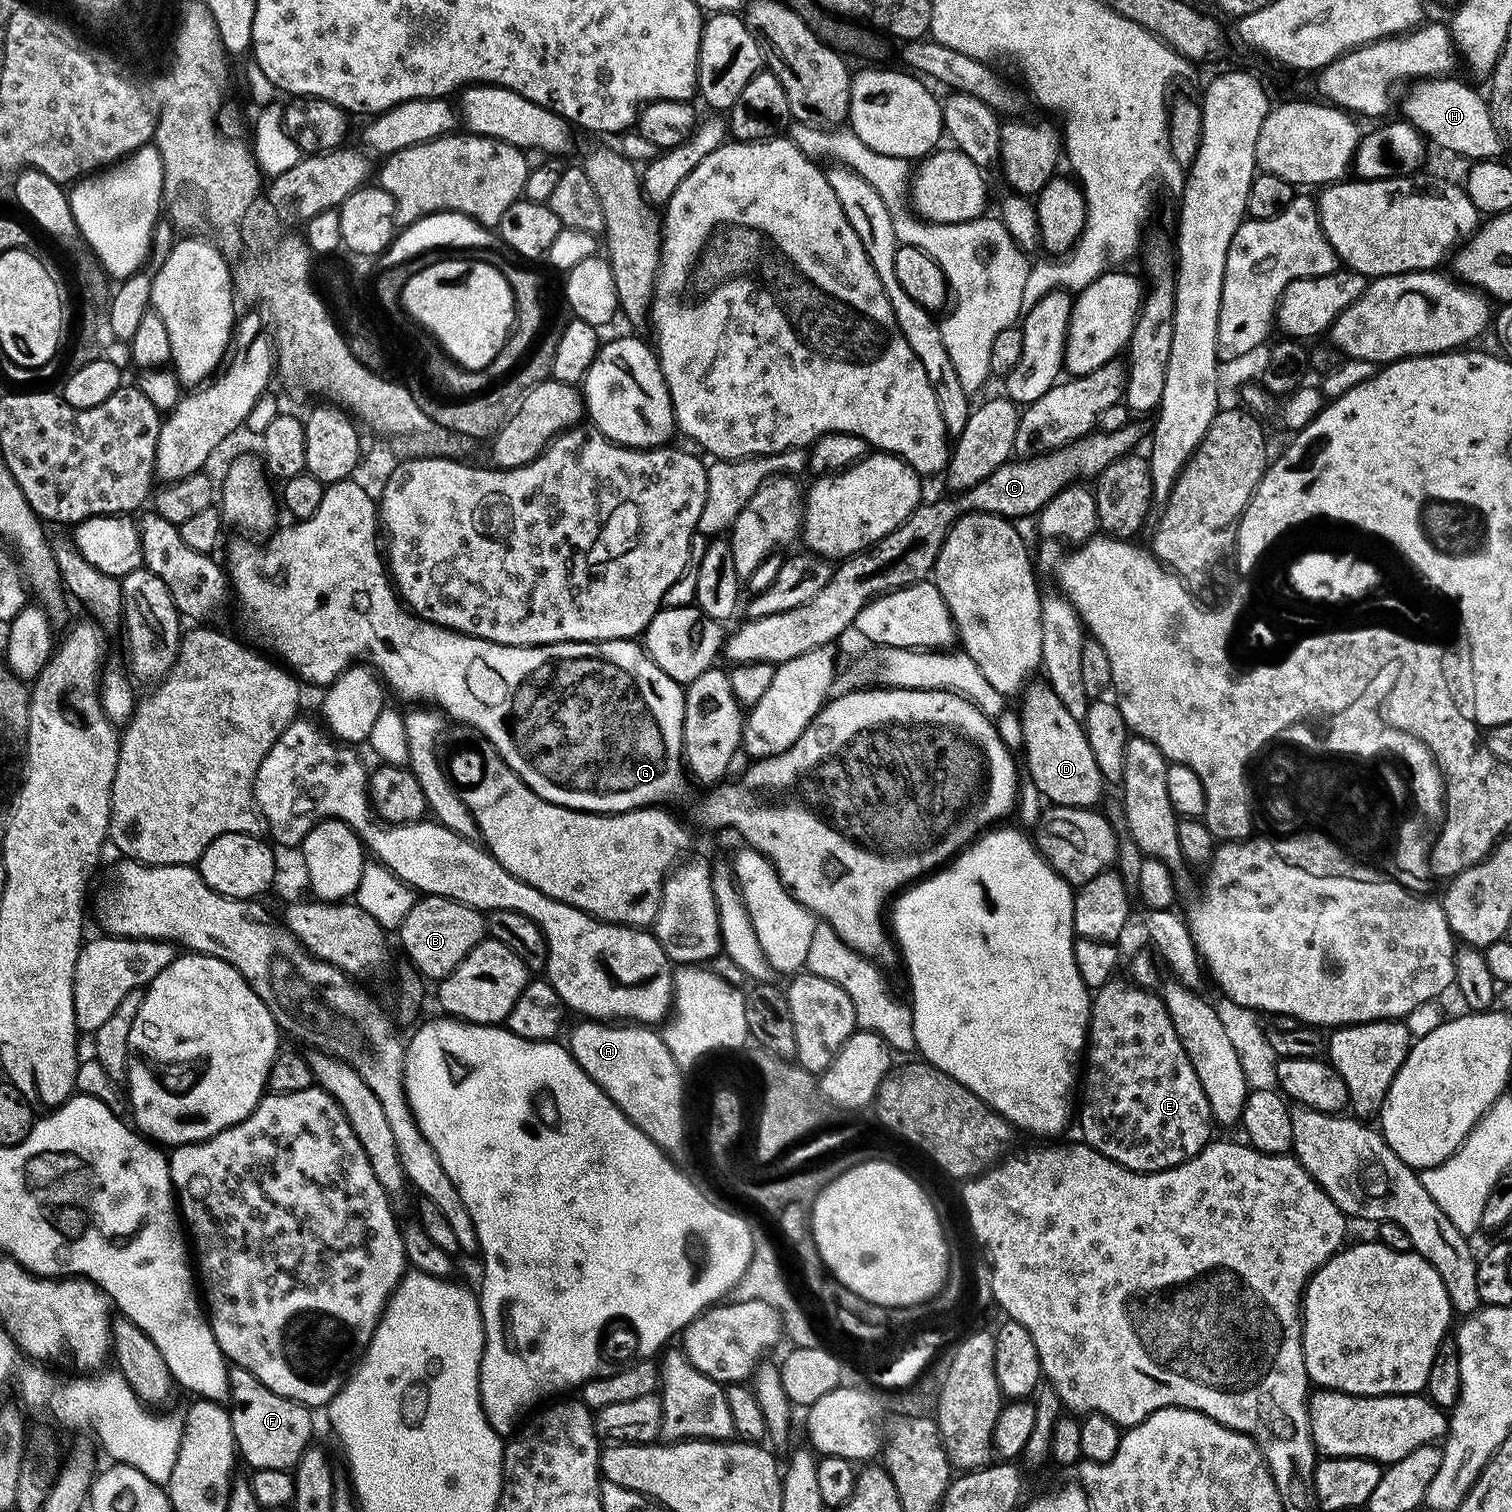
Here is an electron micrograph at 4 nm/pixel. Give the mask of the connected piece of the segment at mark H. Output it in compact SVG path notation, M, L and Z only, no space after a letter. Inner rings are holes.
M1433 78L1416 82L1404 96L1400 108L1403 119L1419 130L1429 145L1453 152L1468 162L1496 160L1500 152L1501 133L1492 120L1489 101L1484 100L1468 84L1453 78Z

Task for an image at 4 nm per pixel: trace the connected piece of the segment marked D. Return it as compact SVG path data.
M1047 683L1035 684L1023 693L1024 748L1028 751L1028 776L1033 786L1052 806L1092 808L1099 805L1096 803L1104 792L1106 781L1088 745L1083 723L1071 717L1070 710L1066 710Z

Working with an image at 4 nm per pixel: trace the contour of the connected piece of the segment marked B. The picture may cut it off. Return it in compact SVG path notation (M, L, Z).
M421 895L413 899L406 918L398 929L400 944L408 955L407 963L428 982L445 980L451 972L478 946L486 936L486 916L478 908L471 908L445 896Z

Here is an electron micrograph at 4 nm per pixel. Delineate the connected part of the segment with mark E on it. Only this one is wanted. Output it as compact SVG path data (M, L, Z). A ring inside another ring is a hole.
M1113 978L1108 980L1101 988L1095 989L1092 1001L1092 1015L1088 1017L1088 1039L1086 1041L1086 1060L1092 1065L1088 1073L1082 1076L1082 1092L1084 1088L1084 1101L1079 1101L1078 1116L1080 1112L1080 1132L1083 1143L1094 1149L1098 1154L1118 1162L1123 1168L1132 1172L1161 1172L1167 1168L1177 1168L1194 1158L1213 1139L1214 1121L1210 1102L1206 1102L1206 1094L1202 1090L1202 1082L1198 1082L1198 1074L1194 1074L1194 1066L1190 1066L1190 1058L1186 1050L1182 1050L1182 1042L1178 1042L1178 1034L1174 1034L1174 1024L1170 1022L1170 1014L1166 1010L1163 999L1156 996L1155 991L1144 986L1133 986L1127 979Z

